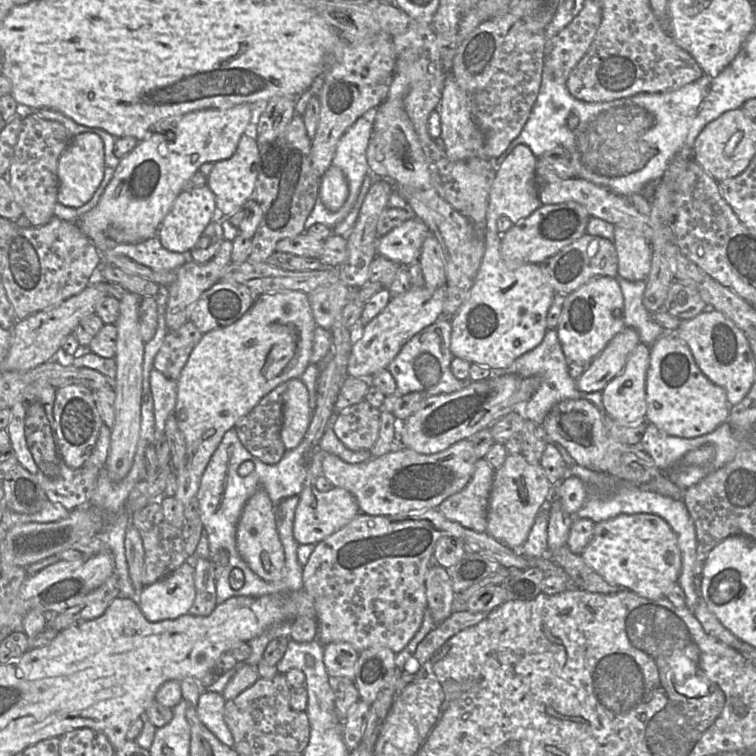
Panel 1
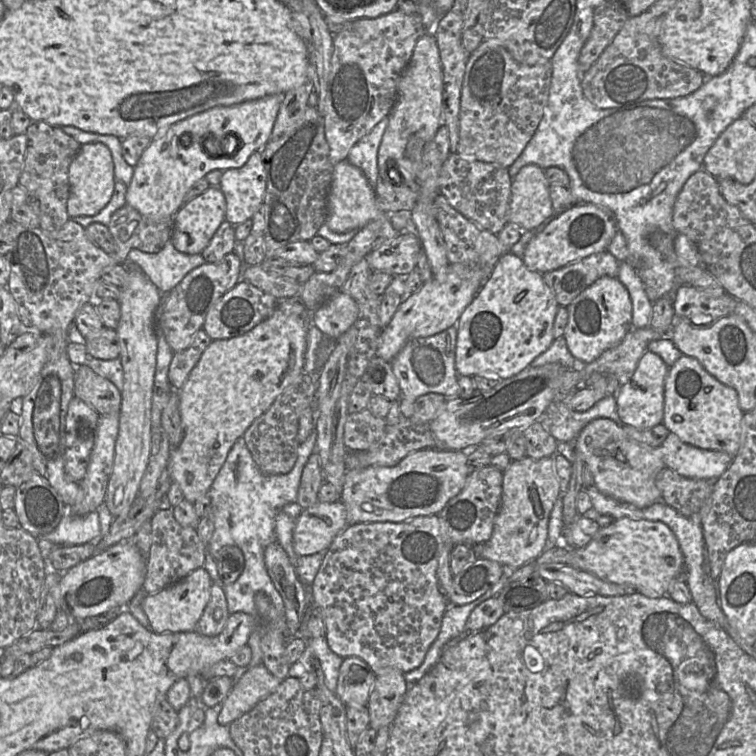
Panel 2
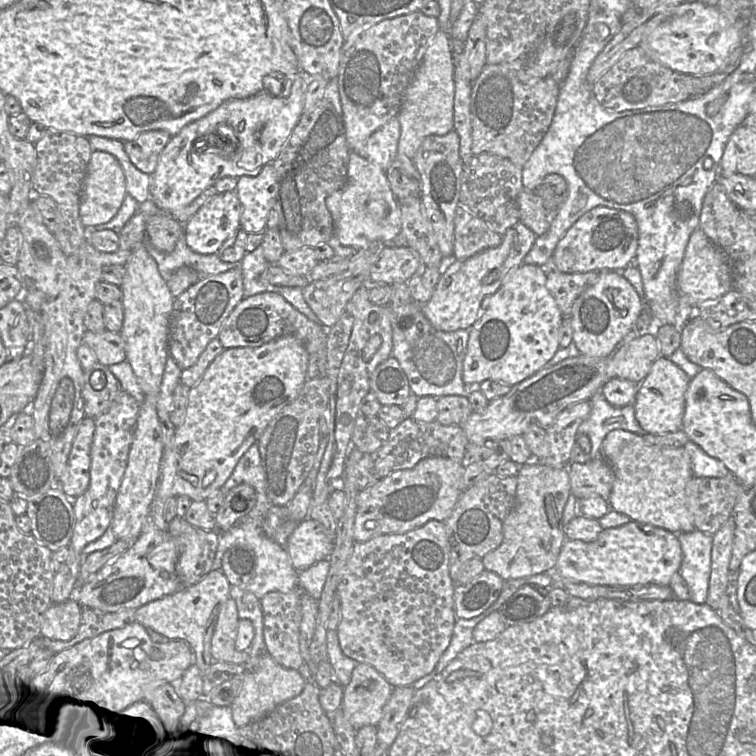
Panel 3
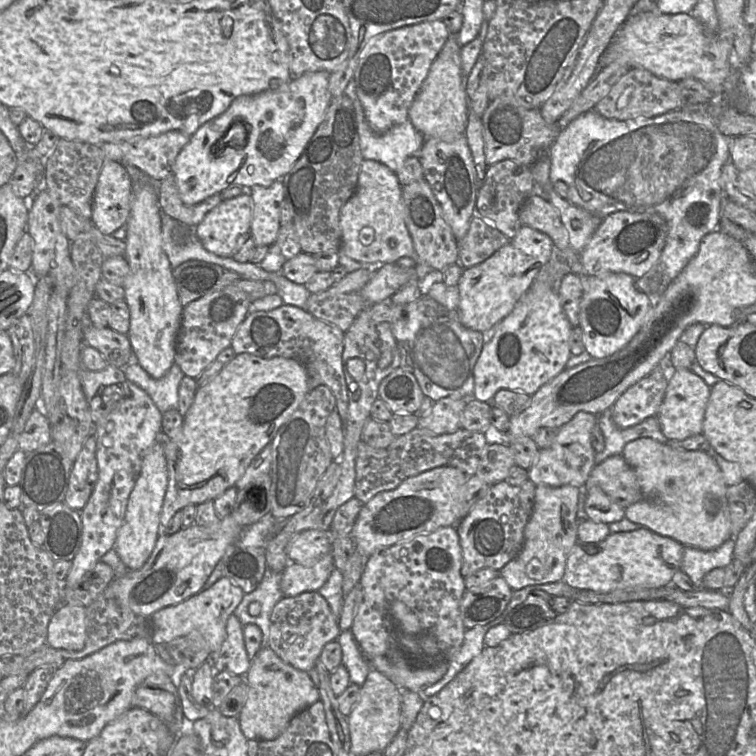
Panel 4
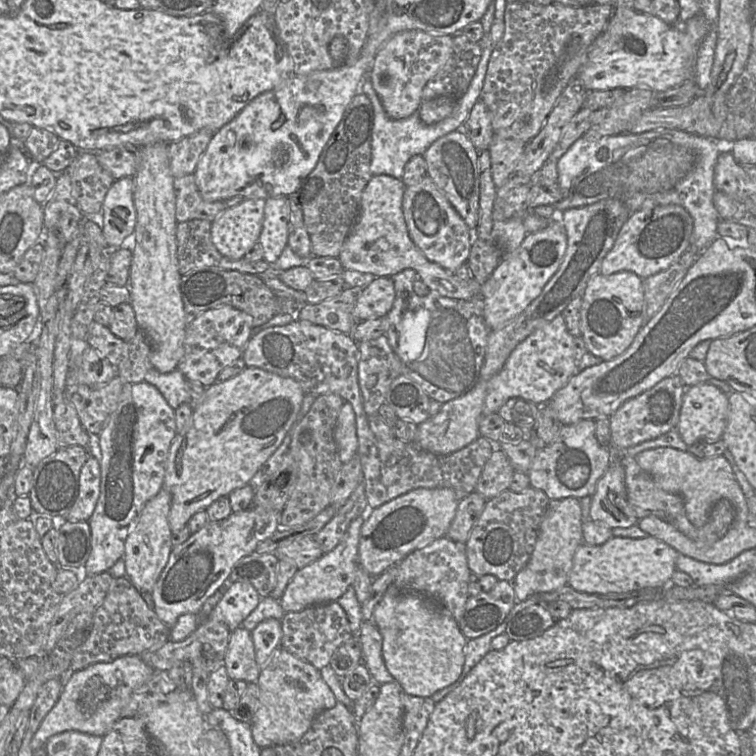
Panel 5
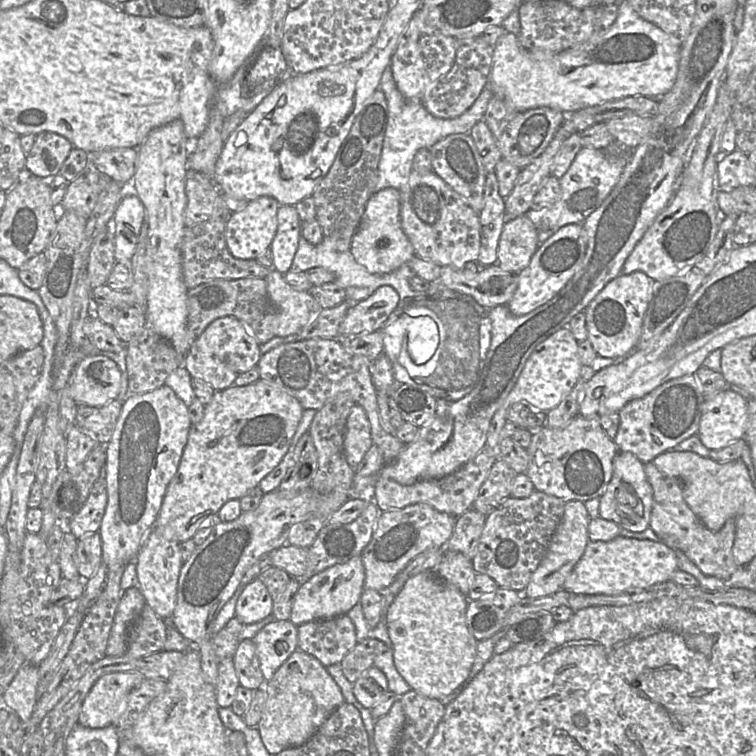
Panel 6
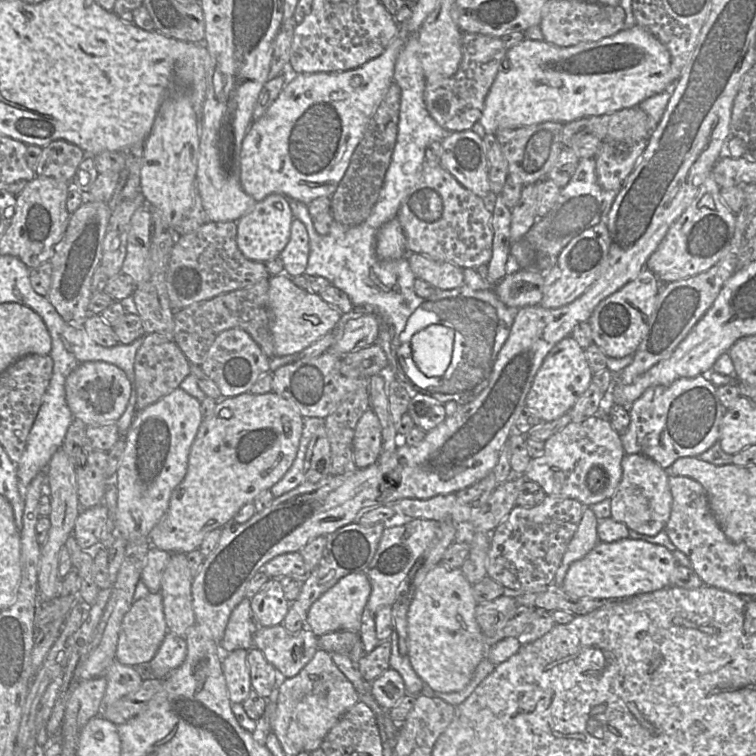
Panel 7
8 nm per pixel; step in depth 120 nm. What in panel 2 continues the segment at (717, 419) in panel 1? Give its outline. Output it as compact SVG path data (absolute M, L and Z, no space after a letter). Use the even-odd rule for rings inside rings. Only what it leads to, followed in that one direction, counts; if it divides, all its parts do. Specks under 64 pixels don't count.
M681 355L669 367L664 383L663 425L692 446L722 451L734 458L741 445L744 412L737 391L711 376L694 358Z

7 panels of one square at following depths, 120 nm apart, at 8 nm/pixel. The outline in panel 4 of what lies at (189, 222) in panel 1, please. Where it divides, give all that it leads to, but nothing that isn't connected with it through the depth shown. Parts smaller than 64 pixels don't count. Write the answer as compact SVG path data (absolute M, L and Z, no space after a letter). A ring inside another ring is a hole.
M243 193L240 196L234 197L228 200L222 200L216 207L210 210L203 220L194 228L190 228L189 231L193 230L194 236L201 242L203 247L219 256L219 257L231 257L237 251L237 245L239 244L239 238L249 233L253 214L253 200L248 193Z

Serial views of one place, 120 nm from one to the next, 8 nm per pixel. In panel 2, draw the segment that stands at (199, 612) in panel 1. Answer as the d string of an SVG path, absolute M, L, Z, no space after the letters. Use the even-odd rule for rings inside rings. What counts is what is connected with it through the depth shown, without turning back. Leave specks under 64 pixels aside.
M213 582L211 596L198 622L197 631L206 636L219 635L230 615L221 583Z

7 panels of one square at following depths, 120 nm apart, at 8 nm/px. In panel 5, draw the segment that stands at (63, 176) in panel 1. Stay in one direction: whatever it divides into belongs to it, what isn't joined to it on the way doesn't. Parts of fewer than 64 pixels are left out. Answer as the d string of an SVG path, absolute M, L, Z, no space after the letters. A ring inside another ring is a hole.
M132 177L115 180L105 196L101 212L104 220L109 220L114 226L115 232L124 235L125 238L134 232L136 225L133 188ZM119 219L123 219L121 225L117 221Z

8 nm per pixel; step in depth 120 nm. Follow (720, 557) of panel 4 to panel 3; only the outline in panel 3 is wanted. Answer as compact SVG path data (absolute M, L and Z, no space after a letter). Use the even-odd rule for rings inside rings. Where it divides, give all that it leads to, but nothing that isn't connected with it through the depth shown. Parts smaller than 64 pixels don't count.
M702 532L676 534L683 553L679 574L686 581L690 600L705 604L711 573L713 537Z

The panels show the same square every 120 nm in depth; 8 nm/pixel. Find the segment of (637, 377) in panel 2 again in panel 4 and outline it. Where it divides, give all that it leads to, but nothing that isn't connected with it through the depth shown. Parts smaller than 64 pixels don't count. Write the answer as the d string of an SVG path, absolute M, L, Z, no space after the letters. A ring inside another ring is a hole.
M674 369L670 372L665 397L656 415L661 431L666 438L669 440L684 440L702 434L710 392L711 387L688 369Z

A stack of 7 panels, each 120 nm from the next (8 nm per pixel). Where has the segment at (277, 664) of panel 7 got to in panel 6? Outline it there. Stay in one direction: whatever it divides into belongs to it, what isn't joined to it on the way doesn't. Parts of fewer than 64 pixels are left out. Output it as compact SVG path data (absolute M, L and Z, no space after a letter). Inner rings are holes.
M275 620L259 630L252 641L267 681L296 649L297 630L289 620Z

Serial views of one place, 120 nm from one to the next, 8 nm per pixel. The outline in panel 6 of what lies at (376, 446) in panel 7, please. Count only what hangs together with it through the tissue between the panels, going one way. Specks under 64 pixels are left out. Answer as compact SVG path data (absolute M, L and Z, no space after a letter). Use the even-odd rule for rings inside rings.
M357 403L351 408L344 432L344 452L348 464L354 468L373 445L371 426L365 410Z

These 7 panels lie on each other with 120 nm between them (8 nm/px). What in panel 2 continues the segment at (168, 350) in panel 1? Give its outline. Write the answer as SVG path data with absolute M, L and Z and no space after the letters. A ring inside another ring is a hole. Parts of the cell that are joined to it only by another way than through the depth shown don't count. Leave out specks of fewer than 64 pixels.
M200 329L193 337L190 346L174 352L169 366L168 379L175 391L180 391L205 349L212 342L208 334Z

